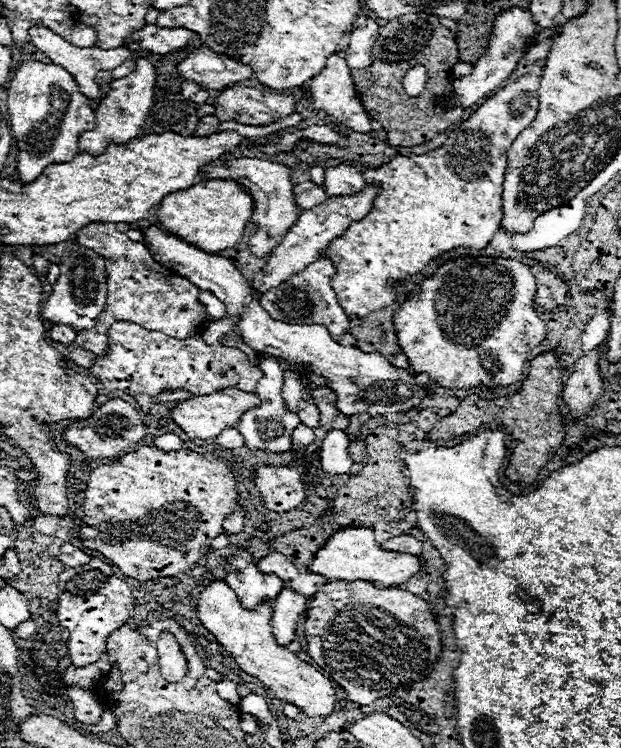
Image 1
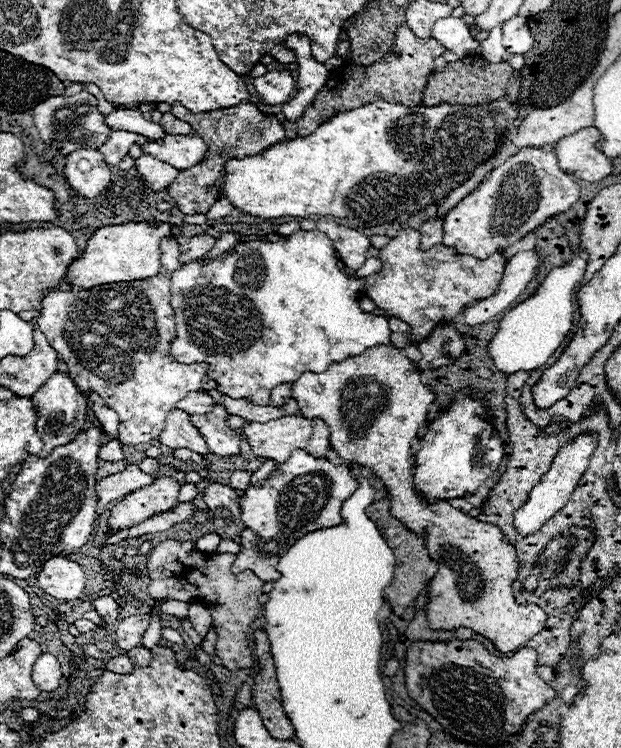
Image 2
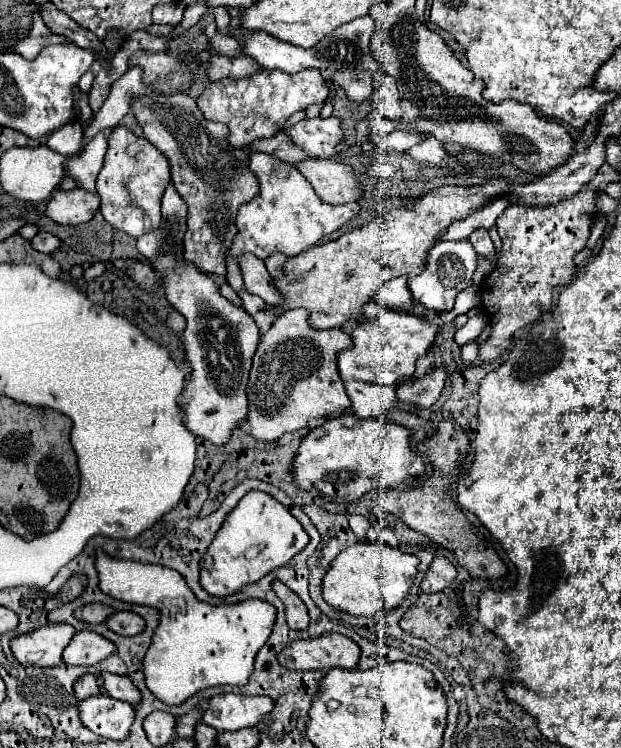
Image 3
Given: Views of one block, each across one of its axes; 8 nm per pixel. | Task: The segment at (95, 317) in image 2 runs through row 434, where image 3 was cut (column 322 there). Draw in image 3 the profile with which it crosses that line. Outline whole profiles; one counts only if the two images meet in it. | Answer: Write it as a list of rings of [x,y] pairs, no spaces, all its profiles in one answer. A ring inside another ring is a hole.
[[[306,118],[286,130],[294,144],[302,146],[308,156],[314,158],[330,158],[336,156],[336,144],[342,142],[344,132],[340,128],[340,120],[330,118]]]

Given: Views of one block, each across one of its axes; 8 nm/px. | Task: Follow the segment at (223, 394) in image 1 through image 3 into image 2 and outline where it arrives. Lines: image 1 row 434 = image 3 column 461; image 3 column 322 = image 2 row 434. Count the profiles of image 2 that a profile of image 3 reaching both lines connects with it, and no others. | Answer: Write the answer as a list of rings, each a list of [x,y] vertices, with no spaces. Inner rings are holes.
[[[282,416],[278,420],[270,420],[266,424],[258,424],[258,422],[248,422],[242,428],[244,438],[248,440],[252,452],[258,458],[264,460],[276,460],[276,462],[284,462],[290,458],[292,450],[304,450],[308,454],[314,454],[318,458],[326,456],[328,448],[330,448],[330,430],[328,426],[320,420],[320,418],[304,418],[304,416]]]

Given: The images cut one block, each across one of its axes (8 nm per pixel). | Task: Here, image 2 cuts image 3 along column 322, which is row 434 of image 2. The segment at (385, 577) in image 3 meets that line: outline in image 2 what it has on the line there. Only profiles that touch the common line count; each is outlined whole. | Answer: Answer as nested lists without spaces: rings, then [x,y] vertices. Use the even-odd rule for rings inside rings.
[[[578,434],[574,440],[566,442],[564,446],[560,446],[558,454],[554,456],[552,464],[550,464],[550,470],[540,478],[540,482],[530,490],[530,498],[526,500],[524,506],[520,506],[516,512],[514,512],[514,530],[520,534],[520,536],[528,536],[528,534],[534,534],[536,530],[540,530],[556,512],[560,512],[570,494],[576,490],[582,474],[586,472],[588,464],[590,464],[590,456],[594,454],[596,450],[596,444],[598,444],[598,434]]]

